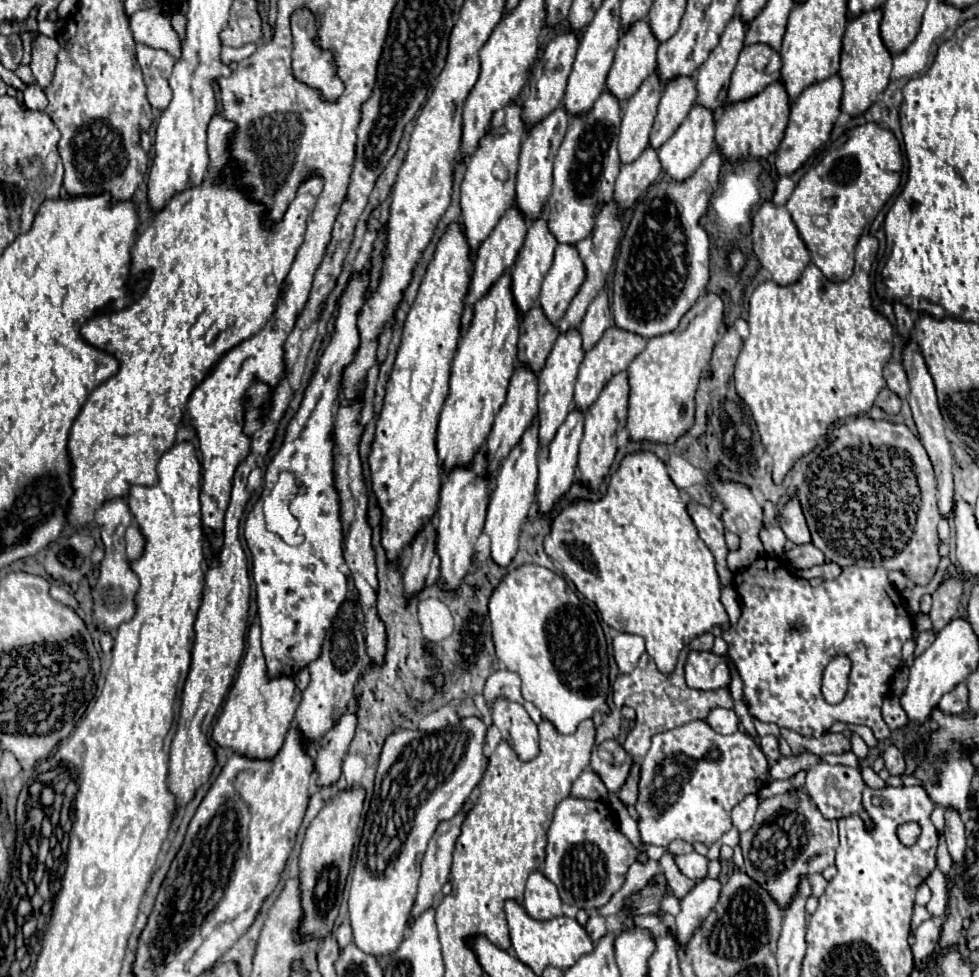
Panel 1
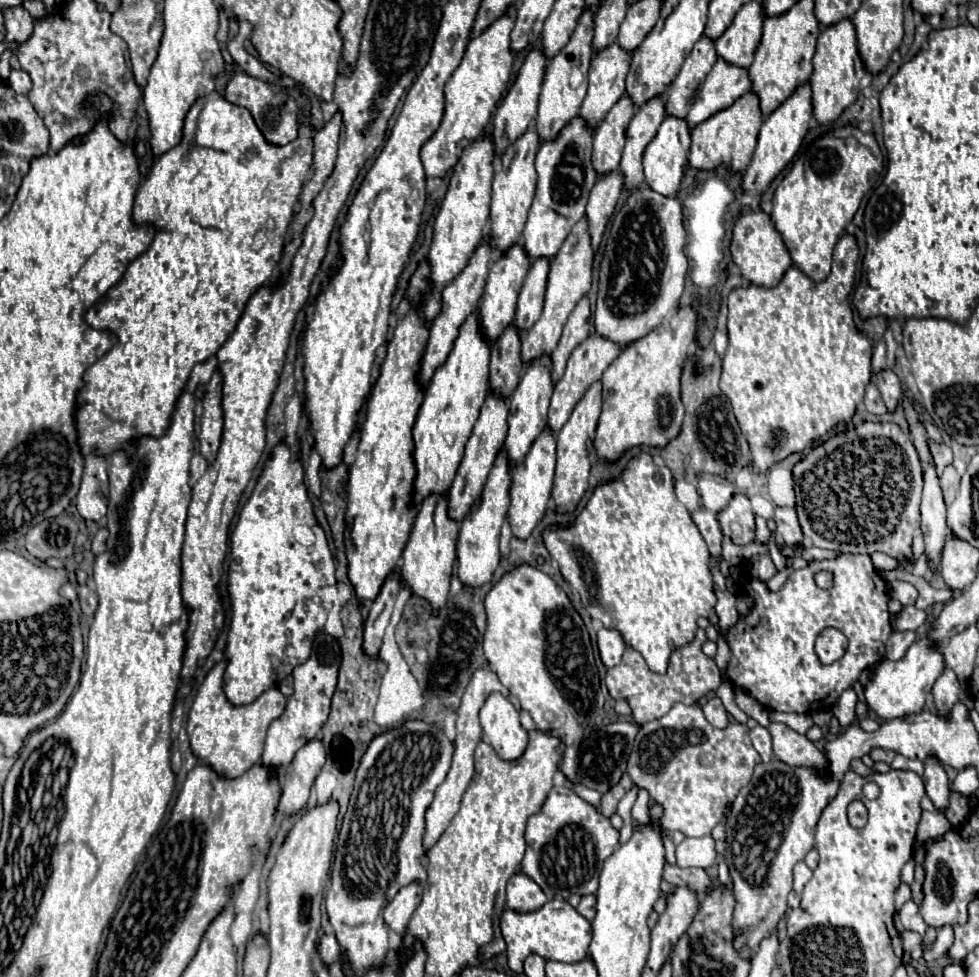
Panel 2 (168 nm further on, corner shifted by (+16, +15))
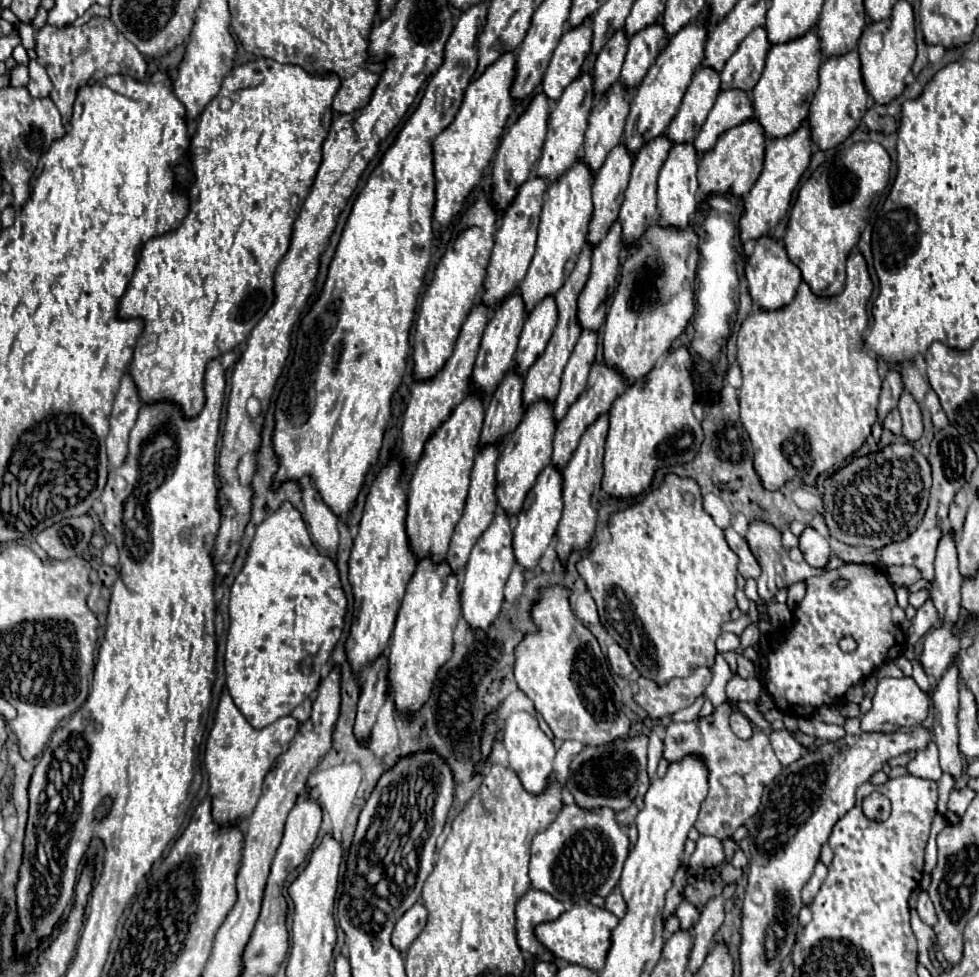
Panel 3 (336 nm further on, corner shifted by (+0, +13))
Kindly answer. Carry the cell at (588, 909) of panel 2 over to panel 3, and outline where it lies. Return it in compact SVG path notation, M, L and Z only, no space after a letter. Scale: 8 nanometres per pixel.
M614 889L614 891L606 897L606 909L612 911L612 913L614 913L616 917L620 917L620 919L626 915L626 909L628 909L628 907L626 907L626 901L624 901L624 897L620 895L620 891Z

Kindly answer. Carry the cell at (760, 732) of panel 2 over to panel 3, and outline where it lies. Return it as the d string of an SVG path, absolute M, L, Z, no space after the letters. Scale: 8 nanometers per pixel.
M782 729L782 731L772 731L770 743L772 743L772 749L774 749L778 761L780 761L784 767L788 767L790 763L798 761L798 759L802 757L802 753L804 753L804 747L802 747L786 729Z

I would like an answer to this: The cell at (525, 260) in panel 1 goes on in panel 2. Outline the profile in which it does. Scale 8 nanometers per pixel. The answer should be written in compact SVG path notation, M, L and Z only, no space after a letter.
M512 245L510 249L502 251L496 261L492 263L490 267L490 275L488 275L488 281L486 281L486 289L484 289L484 295L480 299L480 323L482 323L482 329L484 329L484 335L494 341L506 325L510 325L514 321L514 311L516 311L516 299L518 299L518 293L520 293L520 287L524 283L524 277L530 269L530 257L526 253L526 249L522 245Z

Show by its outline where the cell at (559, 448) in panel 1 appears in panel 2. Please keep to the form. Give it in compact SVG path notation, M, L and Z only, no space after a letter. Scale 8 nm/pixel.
M546 427L538 435L538 439L530 447L530 451L526 453L524 461L512 469L512 489L510 489L512 501L510 501L510 509L508 509L508 519L510 519L514 537L526 539L532 533L532 529L538 525L538 521L542 519L548 499L550 499L550 491L552 491L554 465L556 465L556 435L550 427Z

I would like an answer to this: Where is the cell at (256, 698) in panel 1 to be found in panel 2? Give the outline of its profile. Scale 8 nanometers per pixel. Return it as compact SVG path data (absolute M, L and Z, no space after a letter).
M220 661L206 675L204 683L198 689L198 695L194 697L186 731L190 735L190 747L202 763L212 765L224 777L238 777L260 761L266 741L266 731L270 723L276 717L280 717L280 713L284 711L286 697L280 693L278 687L274 687L274 689L266 689L250 705L232 705L224 693L226 665L228 665L226 661Z

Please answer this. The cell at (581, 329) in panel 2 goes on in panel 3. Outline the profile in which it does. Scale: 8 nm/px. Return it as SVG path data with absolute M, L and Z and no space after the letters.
M584 331L568 359L568 365L564 369L564 375L562 375L562 387L560 387L560 393L554 401L554 409L552 409L552 417L554 417L554 423L558 423L568 407L580 397L580 393L586 389L586 381L588 381L588 373L590 373L590 367L594 363L594 357L596 357L596 333L594 331Z

